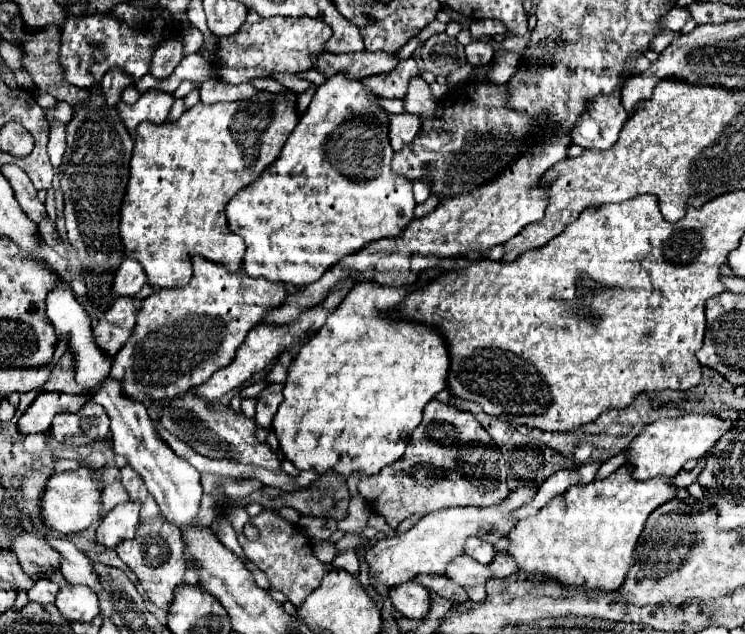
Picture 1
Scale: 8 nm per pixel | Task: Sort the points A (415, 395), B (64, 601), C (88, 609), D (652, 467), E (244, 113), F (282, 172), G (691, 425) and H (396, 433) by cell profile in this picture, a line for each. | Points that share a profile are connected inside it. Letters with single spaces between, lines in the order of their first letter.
A H
B C
D G
E
F

